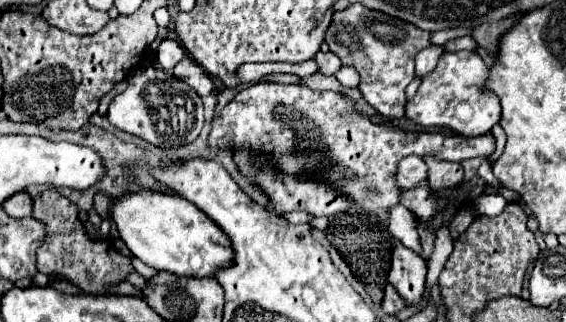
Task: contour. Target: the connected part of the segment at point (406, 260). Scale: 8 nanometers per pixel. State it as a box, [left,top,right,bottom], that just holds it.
[389,235,427,305]

